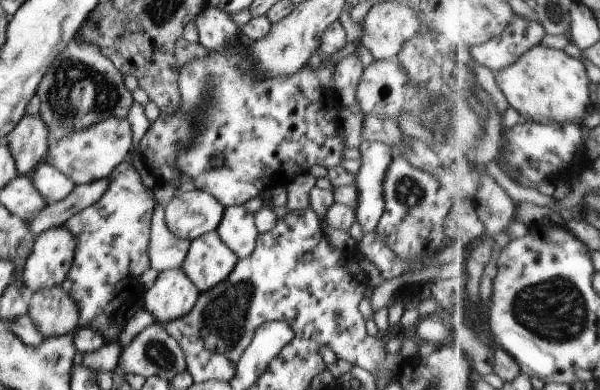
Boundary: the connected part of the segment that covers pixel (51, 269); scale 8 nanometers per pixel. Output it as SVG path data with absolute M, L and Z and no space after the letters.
M67 227L47 229L34 241L33 249L23 266L23 271L19 274L26 289L37 291L33 295L27 295L28 316L35 323L35 327L41 331L45 340L49 337L63 337L67 333L73 333L79 327L79 307L75 299L60 286L73 265L75 249L77 249L77 239Z

